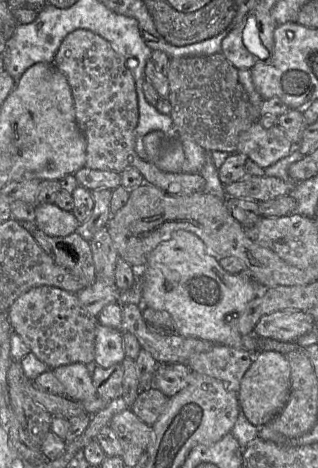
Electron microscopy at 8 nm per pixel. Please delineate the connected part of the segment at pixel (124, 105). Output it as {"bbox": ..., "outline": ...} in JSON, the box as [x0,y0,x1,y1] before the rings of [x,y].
{"bbox":[52,30,206,195],"outline":[[[74,30],[62,41],[52,64],[65,75],[71,88],[76,123],[86,139],[85,167],[118,173],[127,167],[133,167],[142,174],[144,183],[152,184],[169,195],[191,195],[204,192],[206,182],[199,173],[164,172],[147,159],[142,159],[137,155],[135,128],[139,119],[139,111],[134,76],[126,59],[118,54],[107,40],[90,30]]]}

